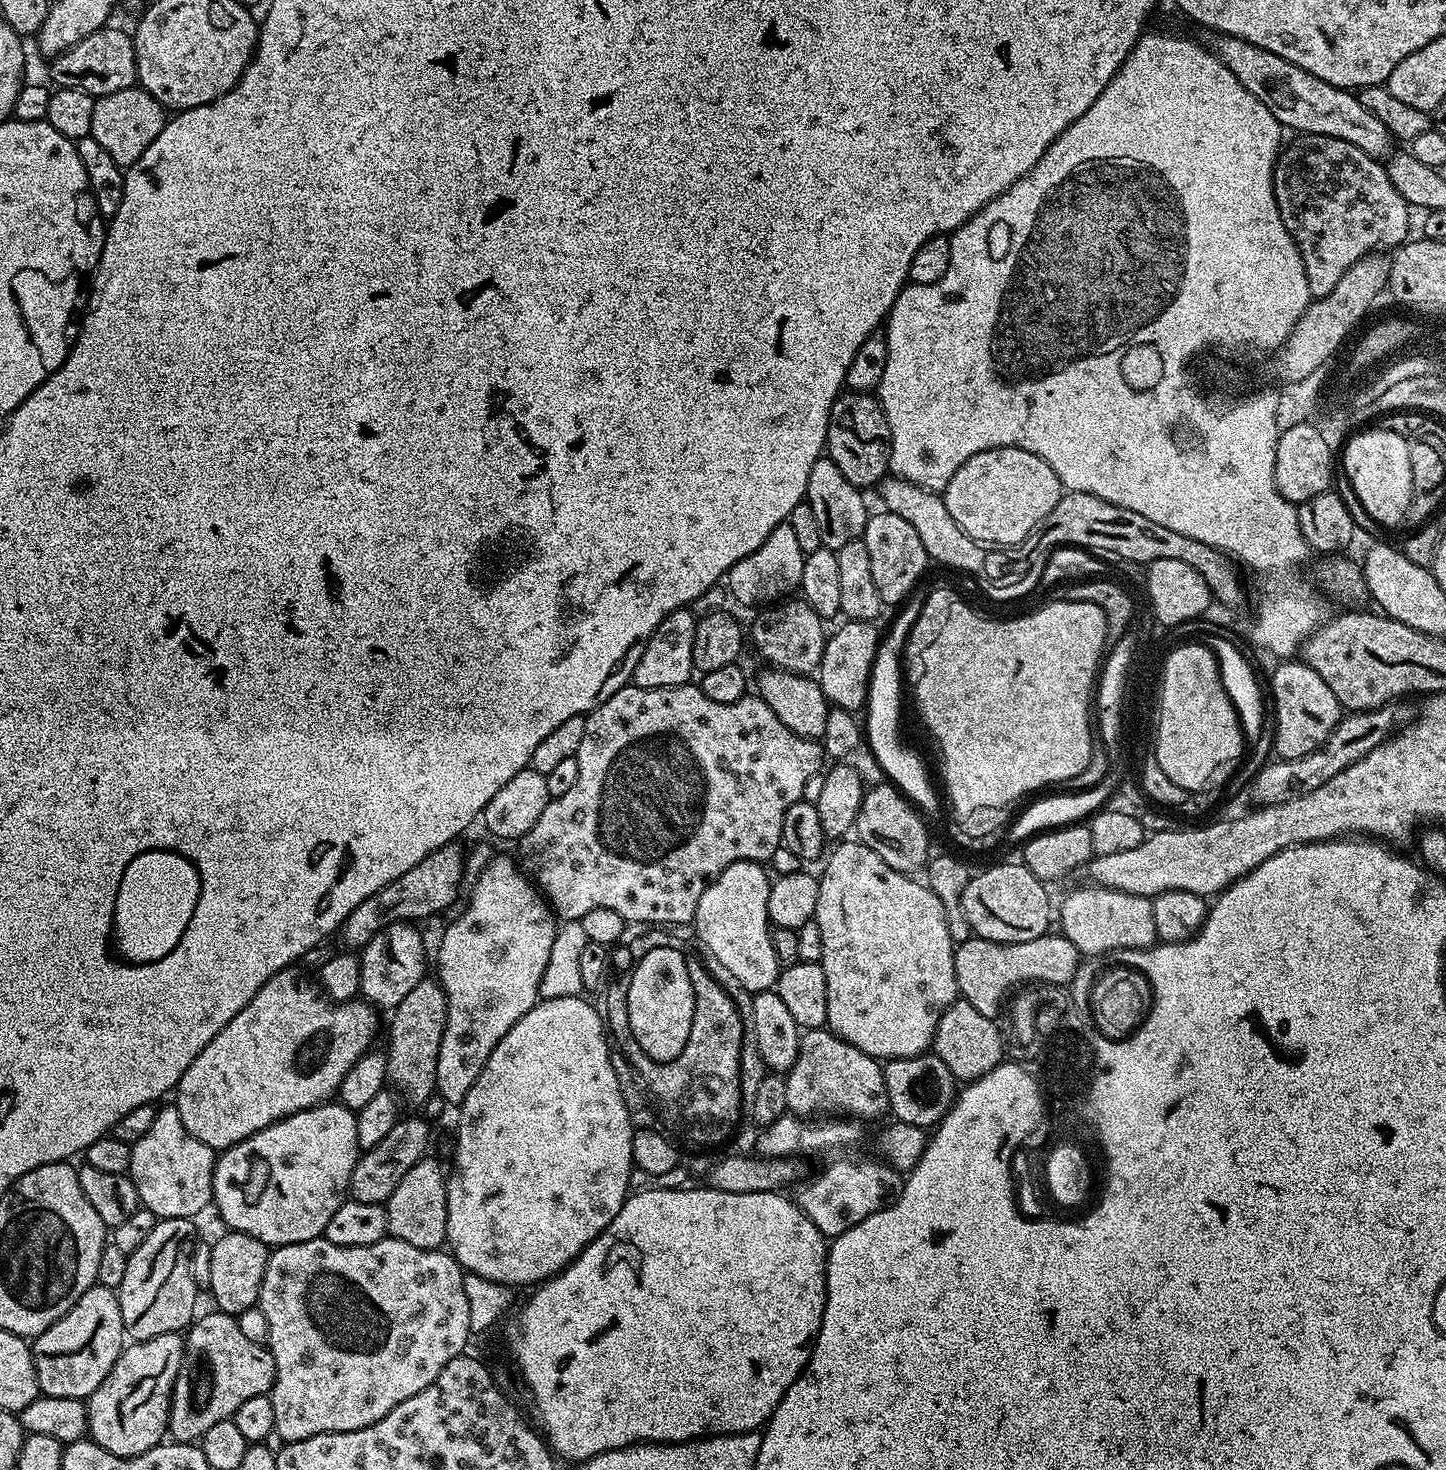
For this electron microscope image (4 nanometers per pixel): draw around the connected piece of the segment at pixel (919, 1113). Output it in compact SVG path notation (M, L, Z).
M929 1050L921 1056L887 1061L883 1070L891 1115L896 1115L893 1117L901 1124L918 1126L925 1130L935 1129L952 1107L958 1092L958 1082L950 1074L950 1070L946 1070L946 1062L942 1062L942 1058L938 1058L935 1052Z

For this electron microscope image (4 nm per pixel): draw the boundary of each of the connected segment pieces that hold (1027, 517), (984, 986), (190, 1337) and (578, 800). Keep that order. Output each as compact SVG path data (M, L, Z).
M991 448L985 452L974 454L950 478L950 482L942 490L946 510L950 510L950 518L958 522L960 529L972 540L978 540L985 546L1011 546L1021 544L1038 525L1044 521L1046 514L1058 506L1062 495L1062 485L1058 474L1042 462L1034 454L1021 448Z
M1045 934L1030 938L1030 942L1013 944L973 938L955 945L954 974L957 993L966 1002L970 1002L970 1006L974 1006L978 1014L986 1014L986 1018L996 1020L1000 1007L1004 1004L1004 995L1011 988L1019 989L1029 982L1067 985L1068 979L1075 974L1076 967L1082 961L1082 953L1063 934L1052 935Z
M211 1310L204 1317L201 1315L187 1329L184 1336L184 1357L178 1370L178 1378L174 1382L172 1401L168 1411L168 1432L176 1442L196 1442L214 1426L214 1422L232 1419L233 1414L247 1402L249 1398L269 1395L272 1384L276 1381L276 1367L272 1353L263 1344L250 1342L246 1334L242 1334L239 1319L227 1312Z
M689 682L673 688L639 688L637 684L629 683L619 688L606 702L602 702L587 713L582 734L582 746L576 751L578 762L578 782L566 790L566 794L549 799L546 810L534 822L532 829L518 841L520 847L519 863L523 871L530 874L545 900L552 905L553 913L561 921L580 920L590 910L605 908L622 914L626 922L632 920L642 926L680 926L691 925L696 919L698 902L713 880L717 880L734 862L755 860L757 862L771 861L774 850L782 847L782 822L786 818L786 810L790 806L804 800L806 782L814 778L820 771L820 763L826 760L821 745L814 740L807 740L794 734L782 722L778 722L778 714L766 706L759 695L746 694L738 702L710 702L706 694L695 683Z

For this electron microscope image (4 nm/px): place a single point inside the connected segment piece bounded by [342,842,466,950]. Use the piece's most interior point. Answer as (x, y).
(425, 890)

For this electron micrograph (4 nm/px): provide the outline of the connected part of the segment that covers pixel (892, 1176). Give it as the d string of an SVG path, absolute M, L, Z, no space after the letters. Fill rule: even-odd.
M879 1158L872 1160L832 1160L800 1193L794 1196L801 1210L818 1226L826 1238L846 1234L850 1226L858 1226L862 1218L870 1218L883 1208L889 1208L900 1197L905 1177Z

